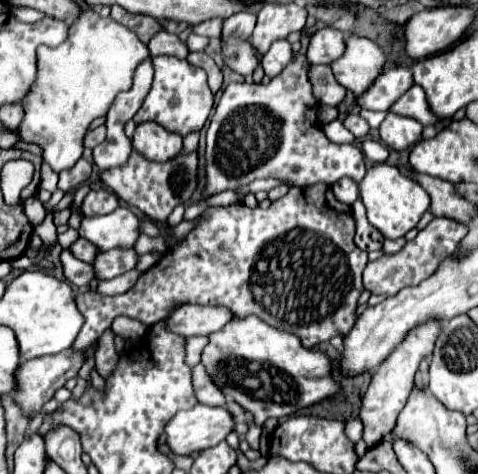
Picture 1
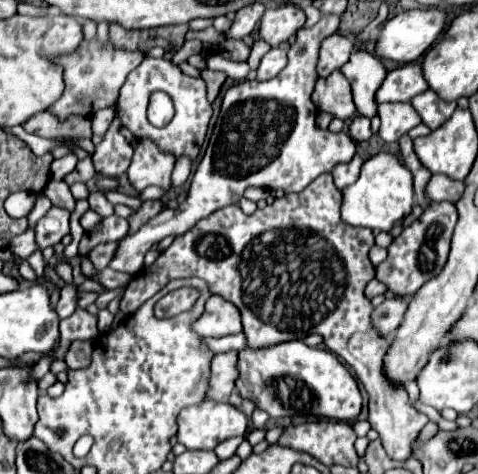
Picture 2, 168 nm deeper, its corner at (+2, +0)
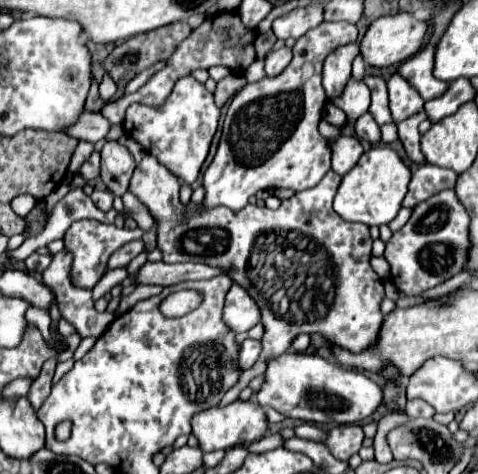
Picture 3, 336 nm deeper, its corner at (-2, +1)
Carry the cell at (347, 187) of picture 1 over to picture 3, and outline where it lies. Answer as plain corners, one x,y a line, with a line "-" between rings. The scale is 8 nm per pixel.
339,135
333,141
333,155
331,155
331,169
339,175
345,175
363,155
363,145
357,137

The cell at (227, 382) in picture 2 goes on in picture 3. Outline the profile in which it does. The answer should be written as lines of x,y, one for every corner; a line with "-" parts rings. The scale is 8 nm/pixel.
245,339
241,343
241,353
239,353
241,369
251,369
251,365
255,365
257,359
259,359
259,341

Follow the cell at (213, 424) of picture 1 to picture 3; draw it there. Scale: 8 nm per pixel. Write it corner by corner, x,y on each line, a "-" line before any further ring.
233,401
227,407
211,407
193,417
193,435
199,439
201,451
217,451
217,449
231,449
235,445
251,445
259,441
267,431
269,423
265,417
263,407
257,401

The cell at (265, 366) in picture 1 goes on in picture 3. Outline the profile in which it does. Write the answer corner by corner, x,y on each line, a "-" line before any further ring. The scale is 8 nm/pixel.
287,351
267,365
265,383
257,393
263,407
273,407
285,417
319,425
349,425
369,417
381,403
381,387
359,371
349,371
319,355

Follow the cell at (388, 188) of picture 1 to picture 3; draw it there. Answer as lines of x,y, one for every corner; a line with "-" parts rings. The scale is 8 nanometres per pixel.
389,147
367,149
357,161
357,165
343,177
333,201
333,209
345,221
355,221
365,225
389,223
401,209
401,201
407,193
409,179
411,179
409,167
401,161
401,157
393,149

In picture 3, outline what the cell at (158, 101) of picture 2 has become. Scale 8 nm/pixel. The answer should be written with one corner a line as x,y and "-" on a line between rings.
223,11
223,13
217,13
213,17
207,17
199,27
195,27
191,31
191,35
187,39
183,39
179,43
179,47
173,51
173,55
167,59
167,65
157,71
155,75
149,77
149,81
135,93
131,95
125,95
125,97
119,97
119,99
113,99
109,101
105,107
103,107
103,115
113,123
113,125
119,125
125,117
125,111
129,105
133,103
145,103
145,105
161,105
161,101
167,99
167,95
171,93
175,81
179,77
185,77
189,73
193,73
195,69
209,69
209,67
215,67
215,65
221,65
221,67
227,67
229,71
233,73
245,73
247,67
255,61
255,37
257,33
253,29
247,29
241,21
239,21
239,13
237,11

